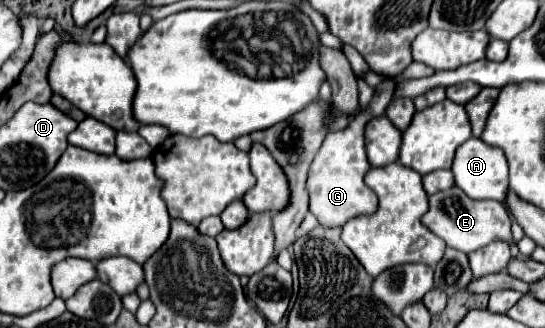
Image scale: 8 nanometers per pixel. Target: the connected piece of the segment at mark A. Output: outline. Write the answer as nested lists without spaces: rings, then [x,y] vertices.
[[[480,138],[466,140],[458,150],[452,164],[452,172],[456,178],[456,186],[462,188],[474,200],[500,200],[506,202],[508,196],[508,160],[504,160],[504,152],[500,148],[484,144]]]

